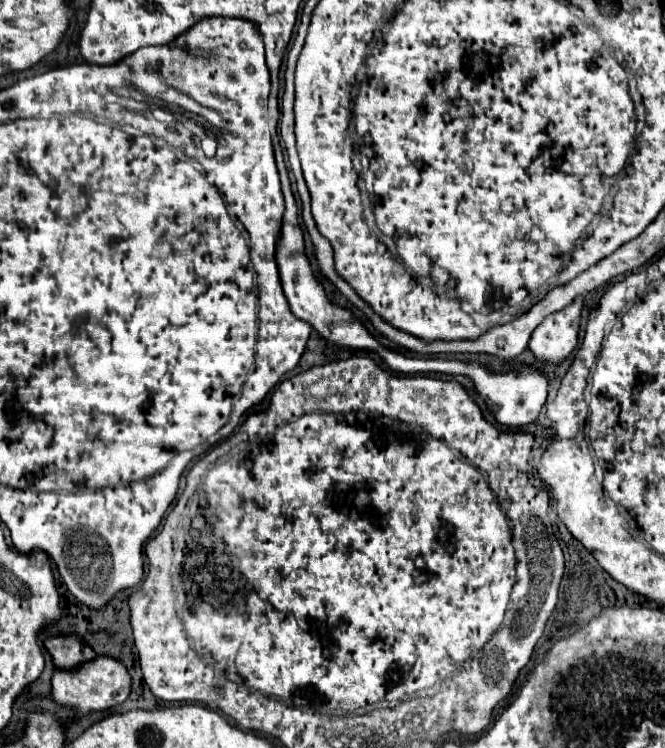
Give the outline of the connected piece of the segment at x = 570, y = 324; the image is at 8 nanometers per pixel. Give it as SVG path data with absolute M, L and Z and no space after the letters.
M578 296L574 304L546 316L546 320L532 332L530 350L542 360L556 364L562 362L578 344L582 306L584 300L582 296Z

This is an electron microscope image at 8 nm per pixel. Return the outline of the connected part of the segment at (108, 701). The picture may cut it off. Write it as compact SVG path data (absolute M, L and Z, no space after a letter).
M96 656L88 664L78 664L74 672L62 672L62 668L54 668L52 674L52 698L64 706L74 706L80 712L106 710L116 704L122 704L132 692L132 676L128 668L116 660L114 656Z

